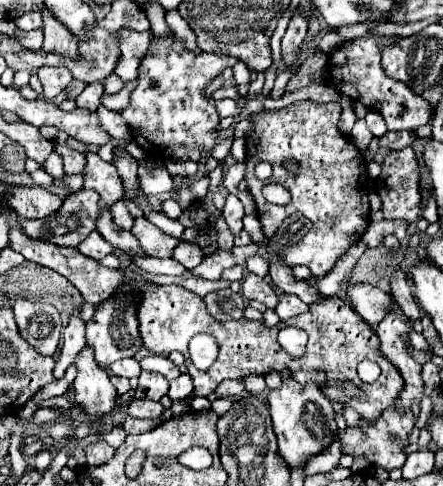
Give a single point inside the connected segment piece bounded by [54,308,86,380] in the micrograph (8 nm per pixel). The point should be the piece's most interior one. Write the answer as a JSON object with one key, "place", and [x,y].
{"place":[74,339]}

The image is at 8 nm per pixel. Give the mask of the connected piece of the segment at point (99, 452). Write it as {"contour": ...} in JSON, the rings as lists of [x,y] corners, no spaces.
{"contour":[[[96,442],[96,444],[90,444],[86,448],[86,458],[88,458],[88,464],[90,466],[98,466],[98,464],[106,464],[108,460],[112,460],[114,456],[114,448],[106,442]]]}

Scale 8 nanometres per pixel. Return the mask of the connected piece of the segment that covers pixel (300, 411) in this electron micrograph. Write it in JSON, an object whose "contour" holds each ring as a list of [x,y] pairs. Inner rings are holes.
{"contour":[[[294,378],[282,380],[280,388],[268,392],[268,410],[272,416],[272,428],[278,438],[278,450],[288,466],[302,466],[308,458],[322,452],[336,440],[338,426],[334,422],[334,410],[330,400],[318,390],[318,386],[300,386]]]}

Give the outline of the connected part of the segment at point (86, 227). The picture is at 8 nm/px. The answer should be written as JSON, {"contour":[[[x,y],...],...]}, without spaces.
{"contour":[[[84,188],[70,194],[56,214],[42,220],[20,220],[20,226],[28,238],[76,248],[92,230],[96,230],[96,216],[98,194]]]}

